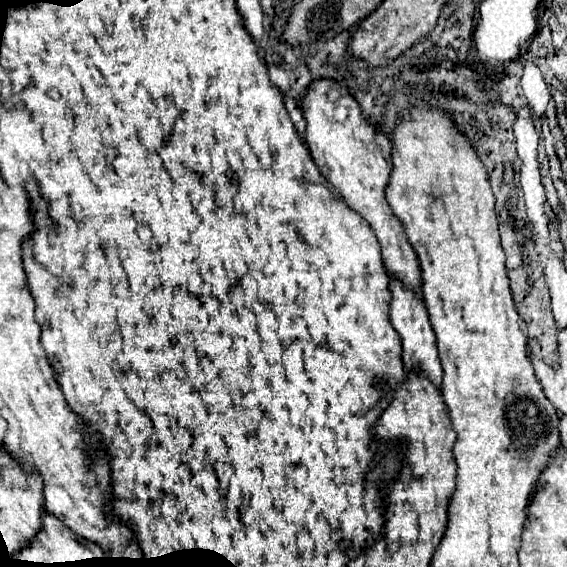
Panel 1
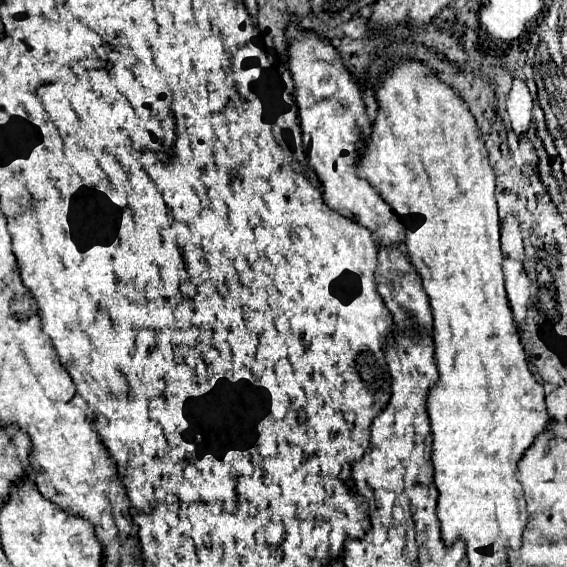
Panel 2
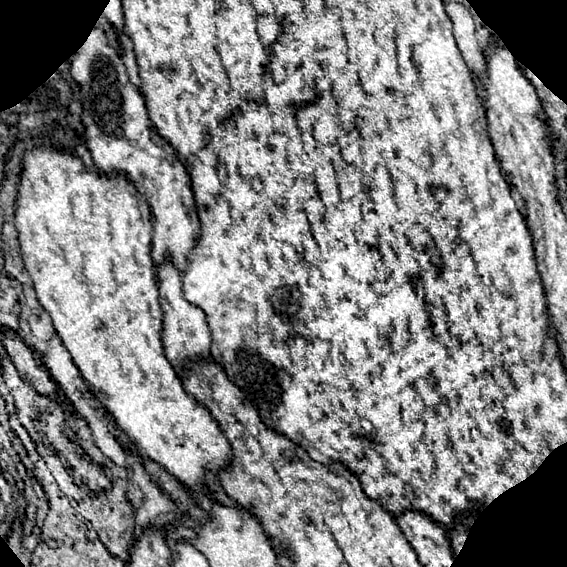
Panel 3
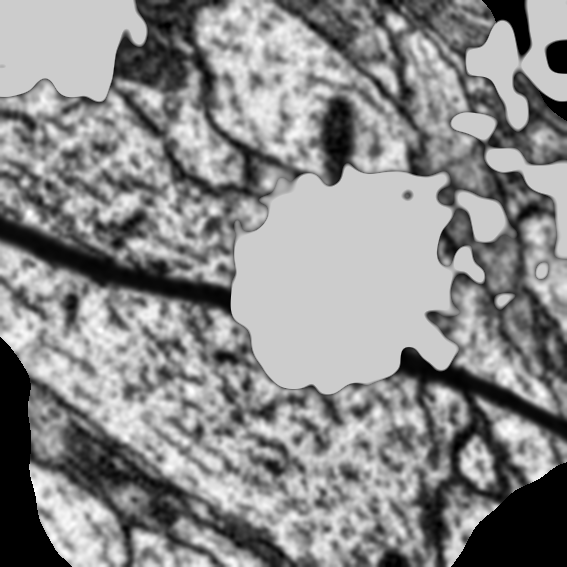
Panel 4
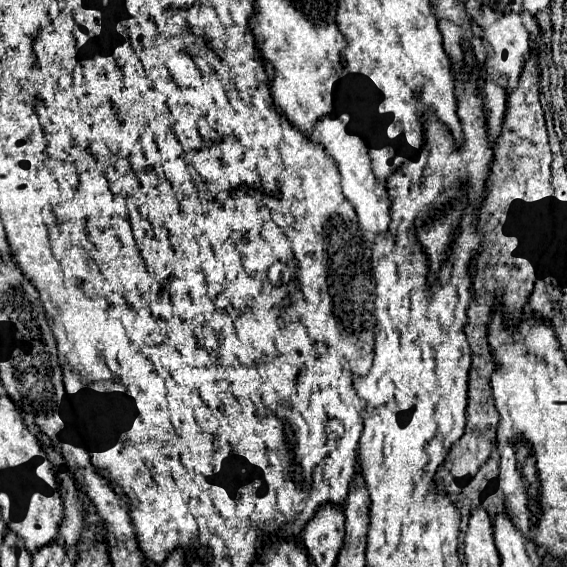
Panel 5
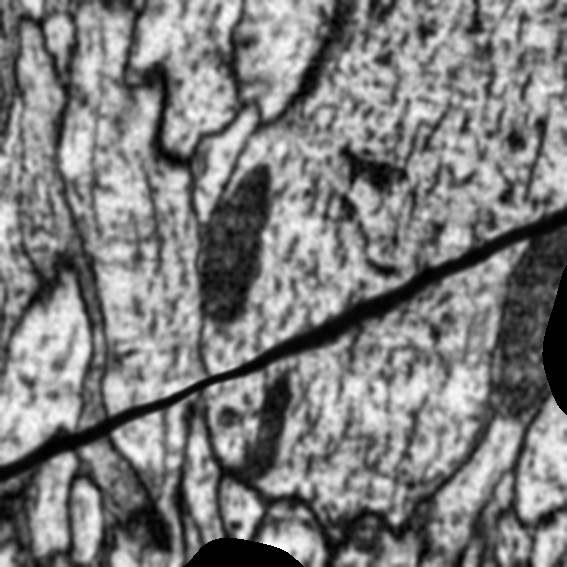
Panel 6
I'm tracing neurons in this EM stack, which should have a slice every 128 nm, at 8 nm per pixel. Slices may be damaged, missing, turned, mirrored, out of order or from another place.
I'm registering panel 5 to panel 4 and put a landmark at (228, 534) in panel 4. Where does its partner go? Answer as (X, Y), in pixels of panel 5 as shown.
(85, 472)

